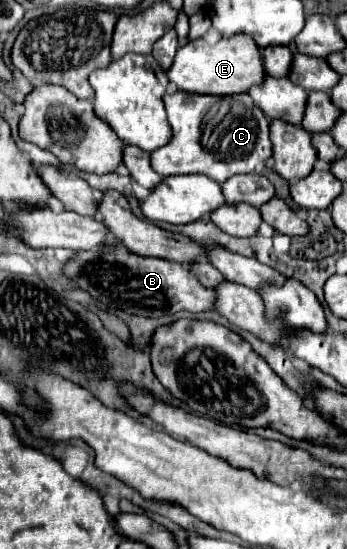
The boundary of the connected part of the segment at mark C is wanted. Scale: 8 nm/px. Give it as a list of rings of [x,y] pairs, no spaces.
[[[174,91],[164,95],[164,105],[166,105],[166,115],[168,123],[172,127],[172,137],[170,141],[154,149],[150,153],[150,165],[156,173],[160,175],[184,175],[184,173],[202,173],[216,183],[224,183],[228,177],[236,173],[254,173],[258,165],[264,165],[266,159],[272,155],[272,143],[268,139],[268,119],[264,113],[252,103],[252,99],[246,93],[238,95],[198,95],[198,93],[184,93],[184,91]]]

